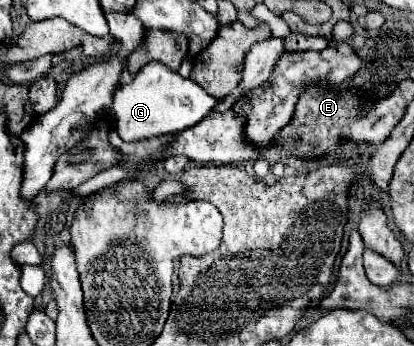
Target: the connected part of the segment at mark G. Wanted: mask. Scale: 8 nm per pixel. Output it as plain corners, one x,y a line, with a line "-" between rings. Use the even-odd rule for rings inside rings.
157,60
147,62
129,84
121,84
113,96
111,118
117,134
125,142
135,142
153,136
171,136
183,132
183,128
195,126
199,120
209,116
209,112
221,102
221,98
209,96
199,84
171,72
165,64

